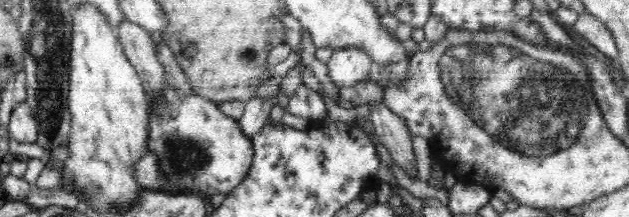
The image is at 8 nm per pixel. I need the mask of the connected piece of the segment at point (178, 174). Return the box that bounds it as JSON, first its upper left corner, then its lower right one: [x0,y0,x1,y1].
[147,43,254,195]

